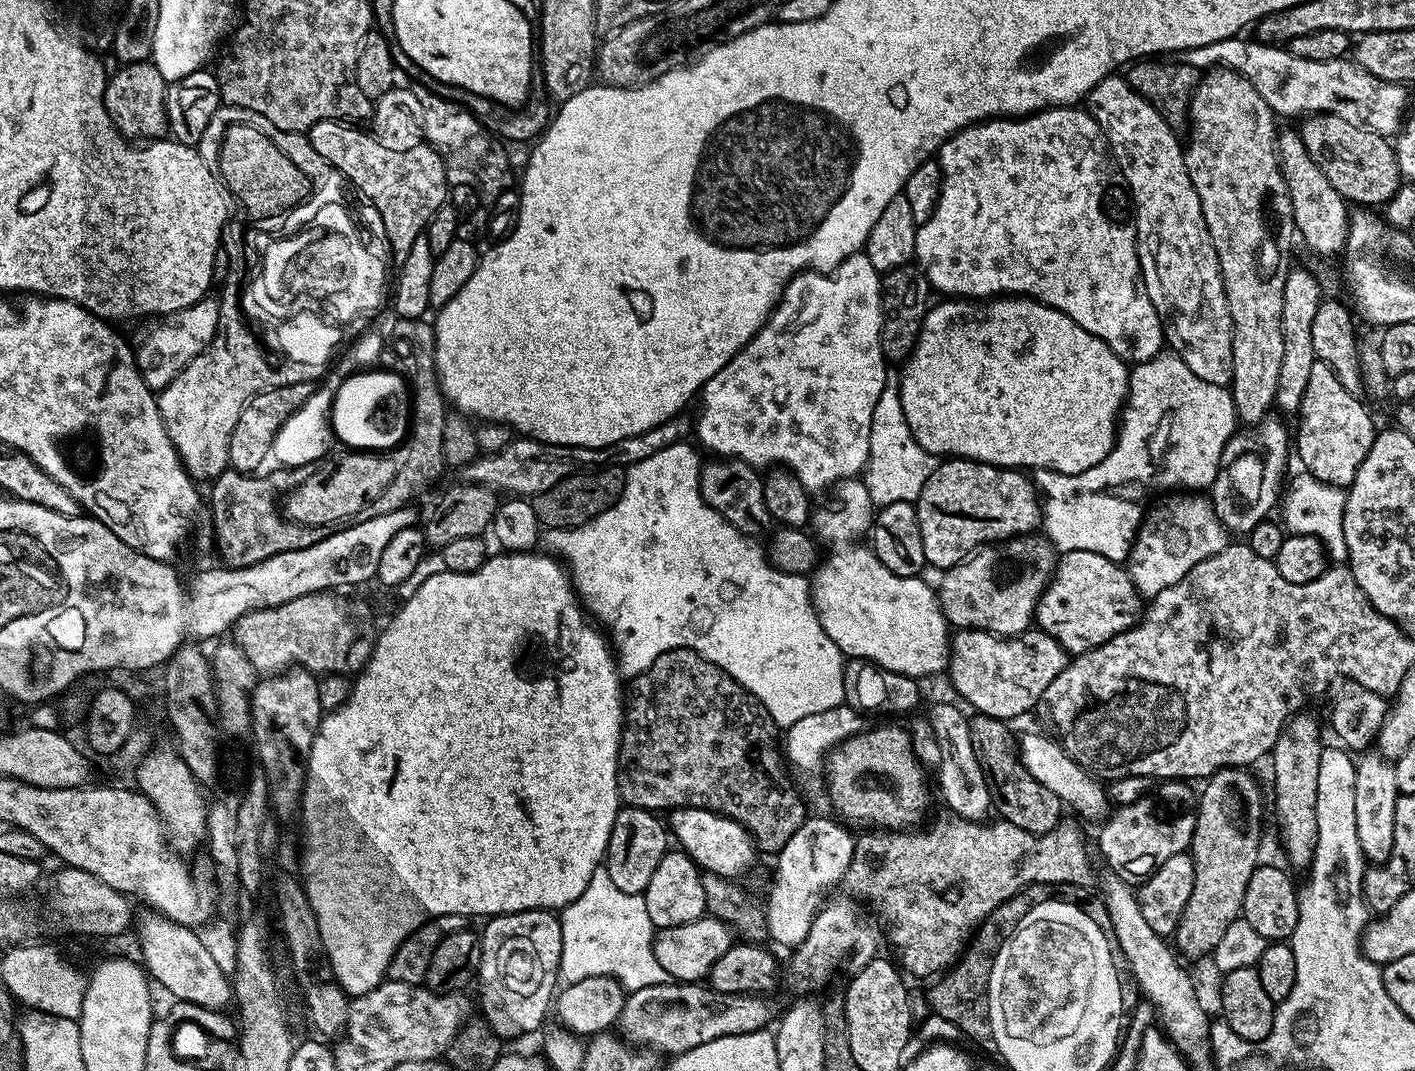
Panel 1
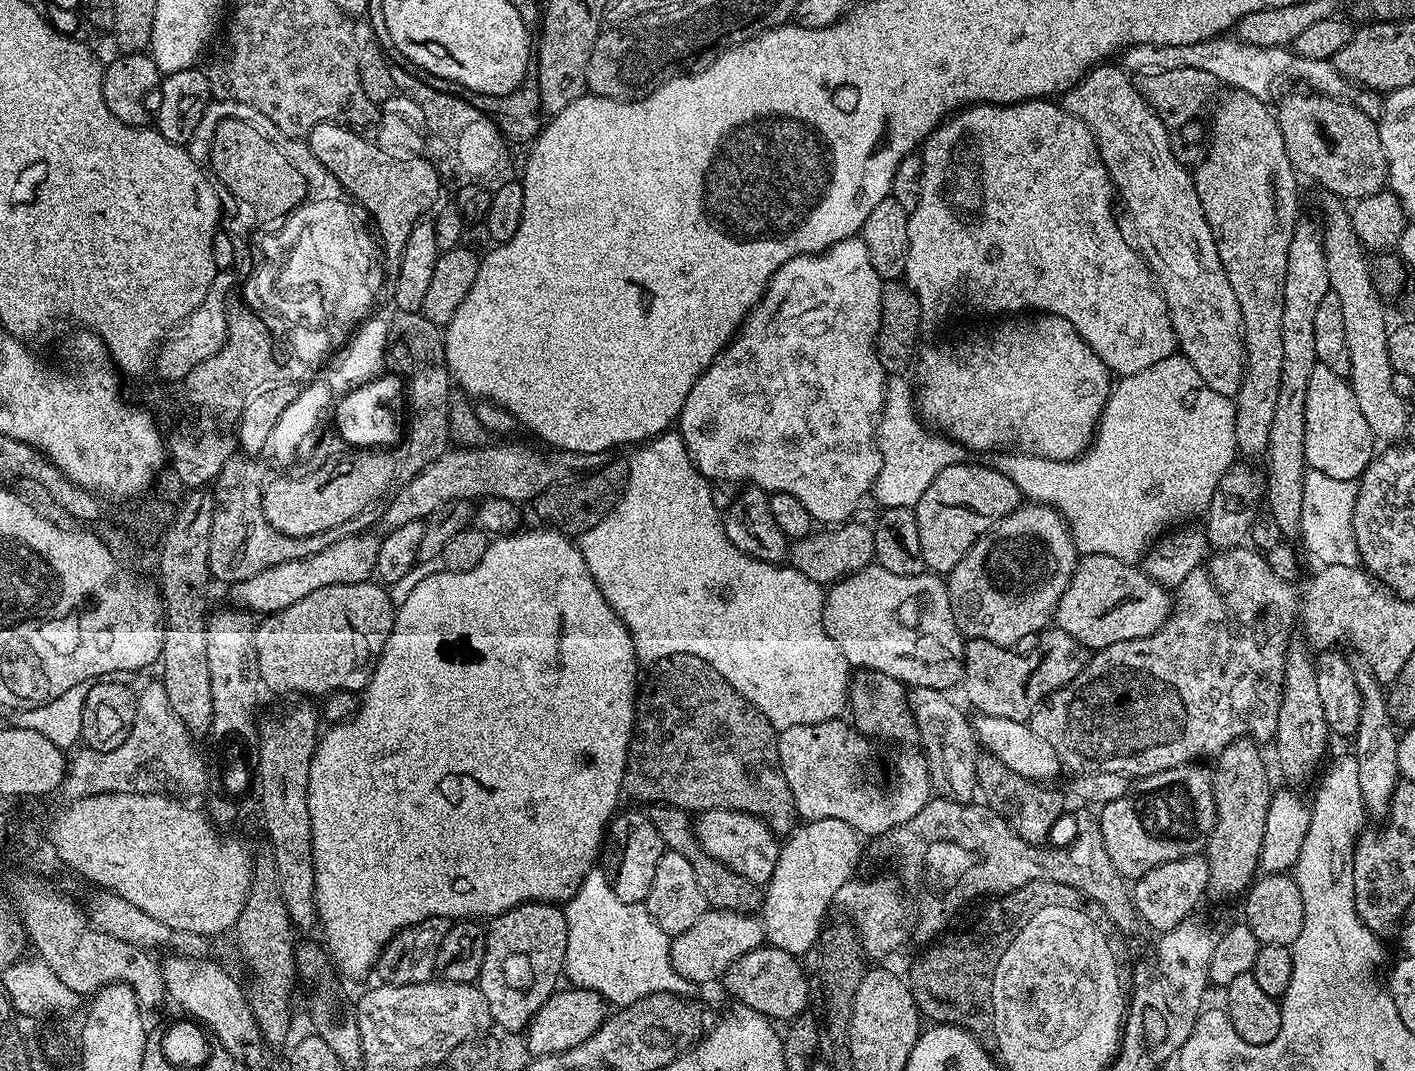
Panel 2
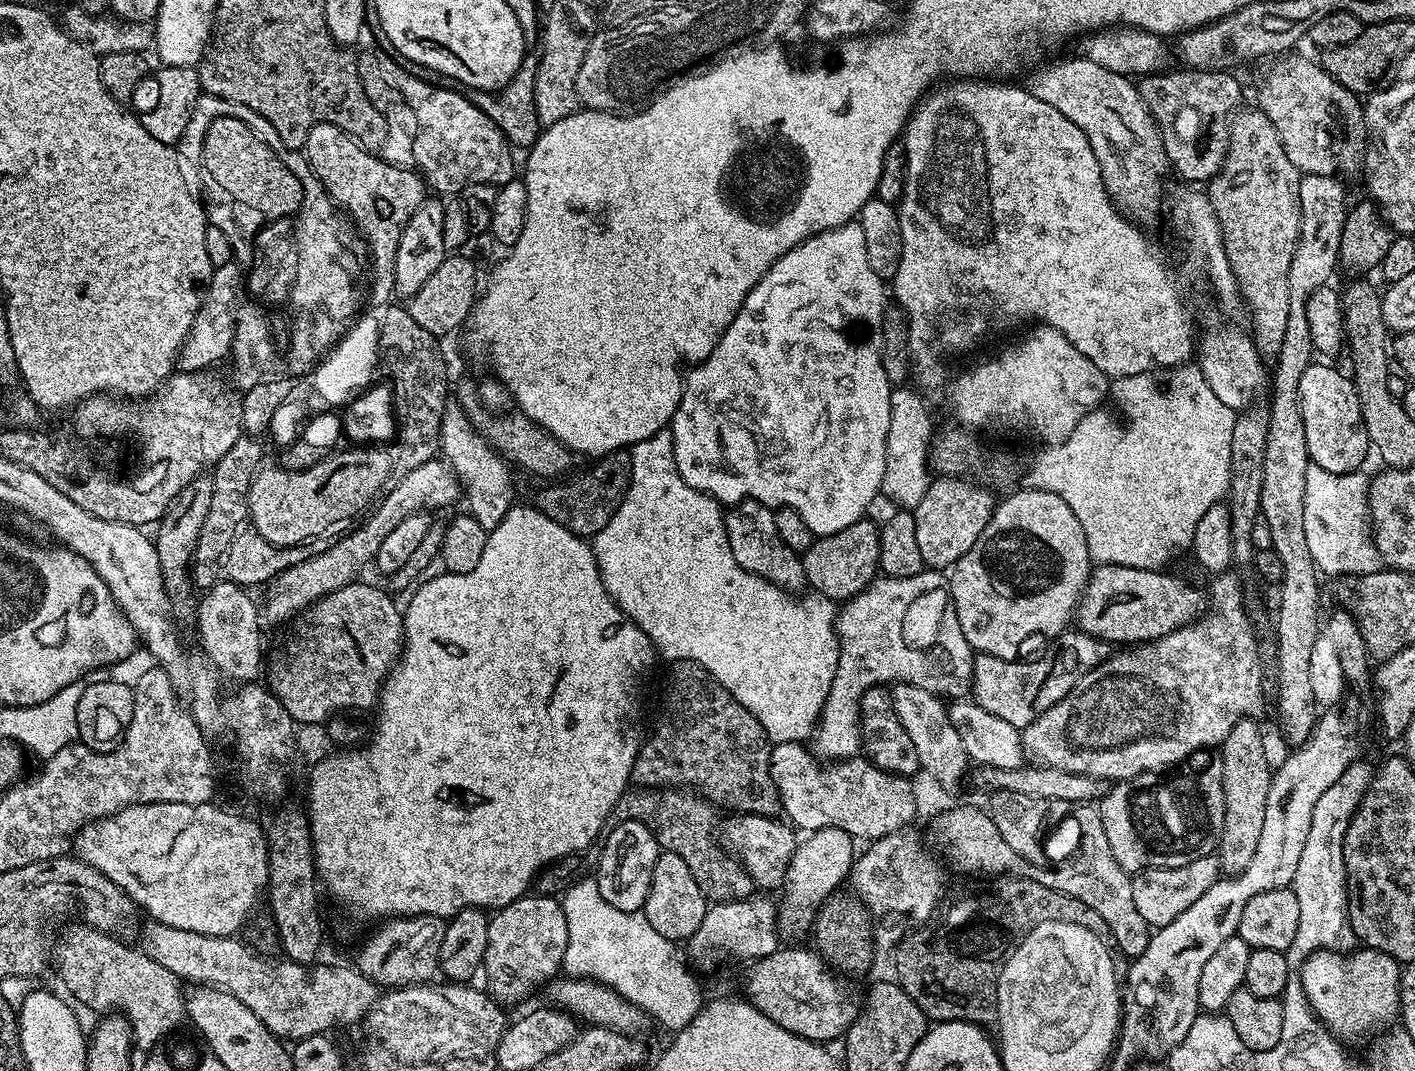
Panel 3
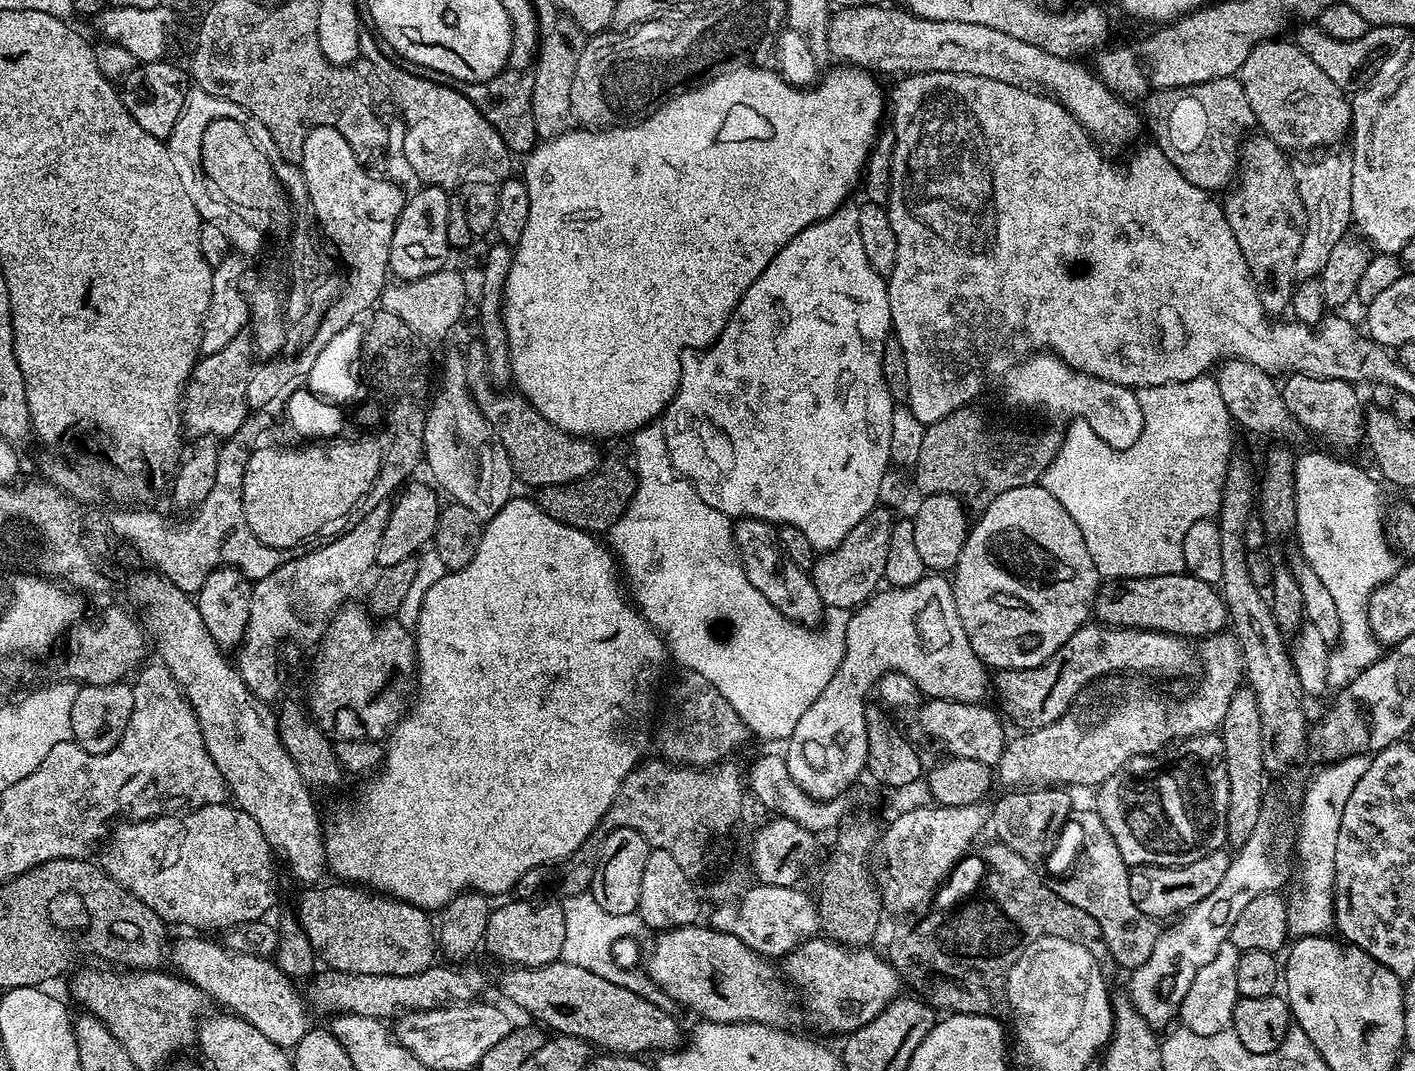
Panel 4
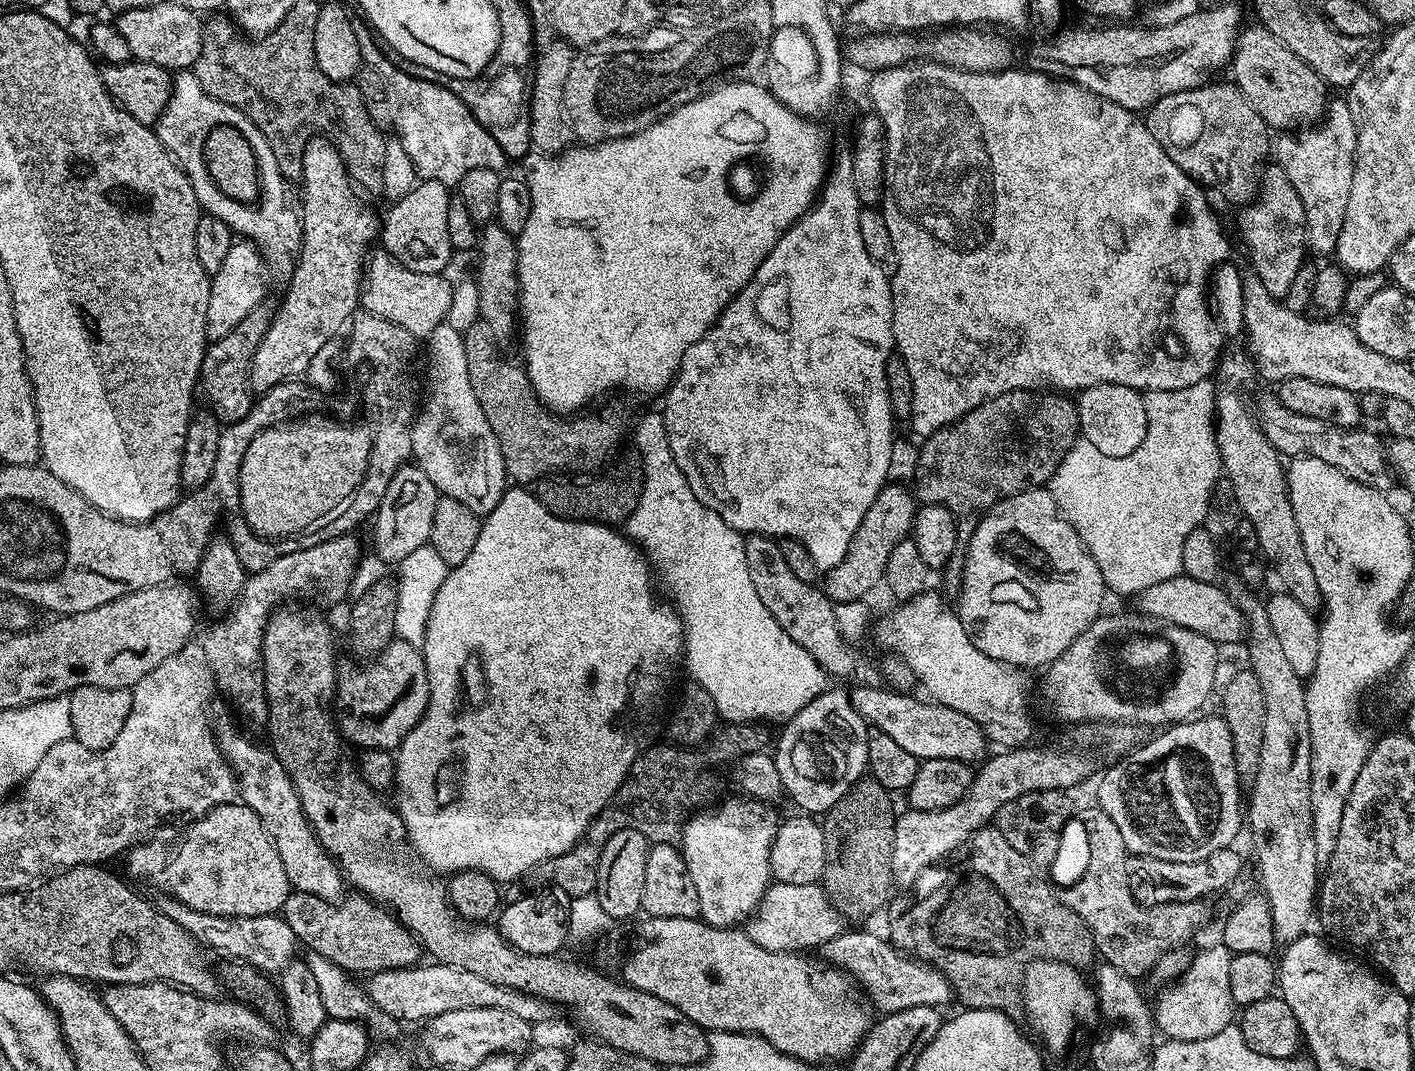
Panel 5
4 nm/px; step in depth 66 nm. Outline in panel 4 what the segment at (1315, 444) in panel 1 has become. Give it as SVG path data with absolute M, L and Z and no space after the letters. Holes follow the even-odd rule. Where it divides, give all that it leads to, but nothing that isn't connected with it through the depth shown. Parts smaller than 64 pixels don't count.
M1293 372L1283 381L1282 391L1290 414L1294 414L1305 433L1325 436L1332 444L1356 444L1365 439L1366 408L1365 405L1360 405L1360 396L1356 393L1359 391L1353 385L1344 380L1314 378Z

